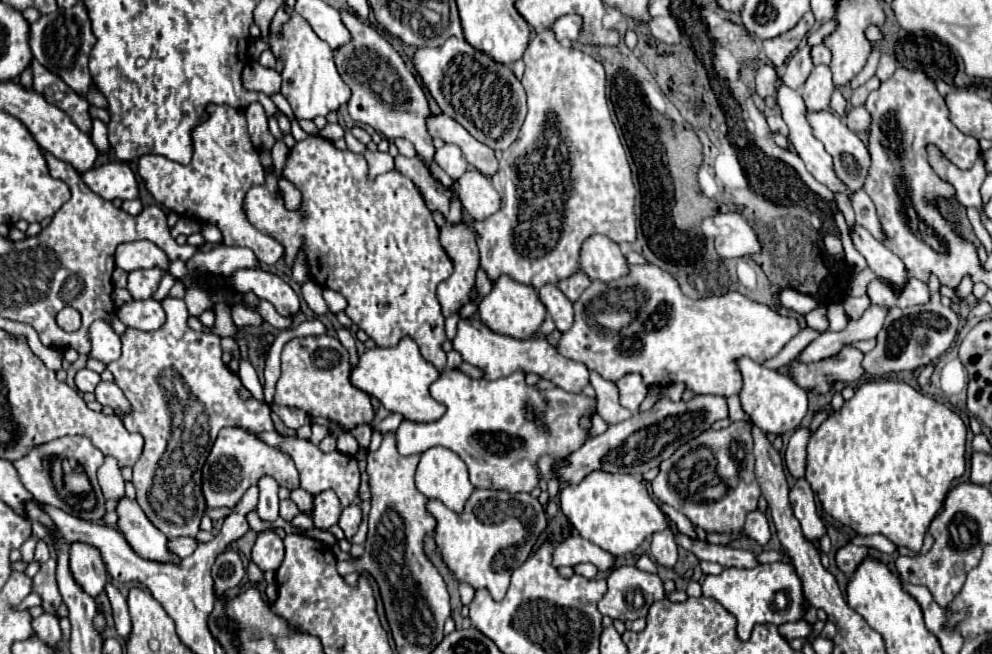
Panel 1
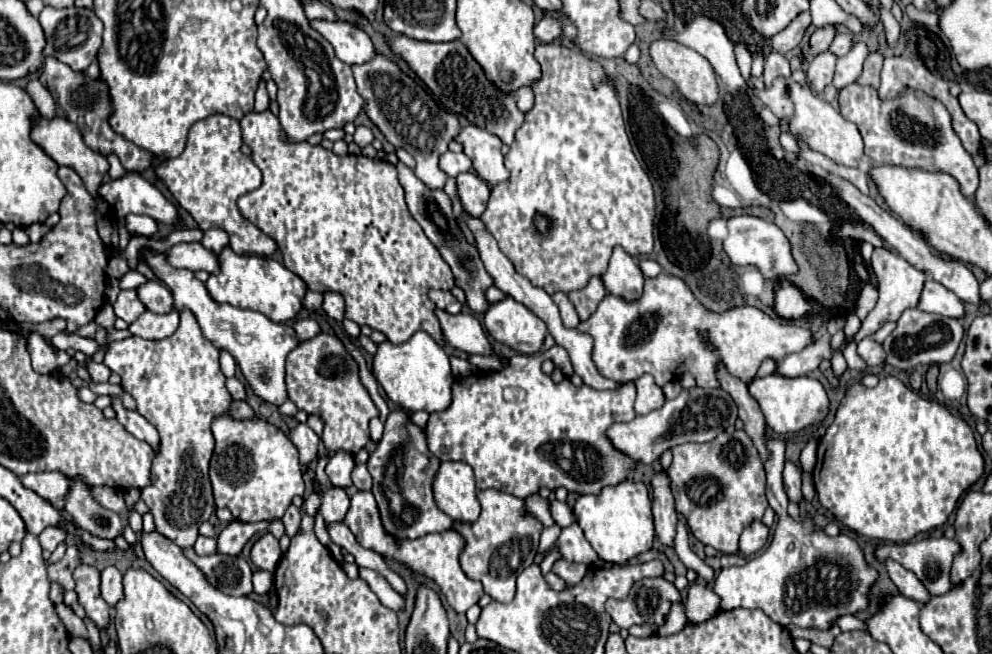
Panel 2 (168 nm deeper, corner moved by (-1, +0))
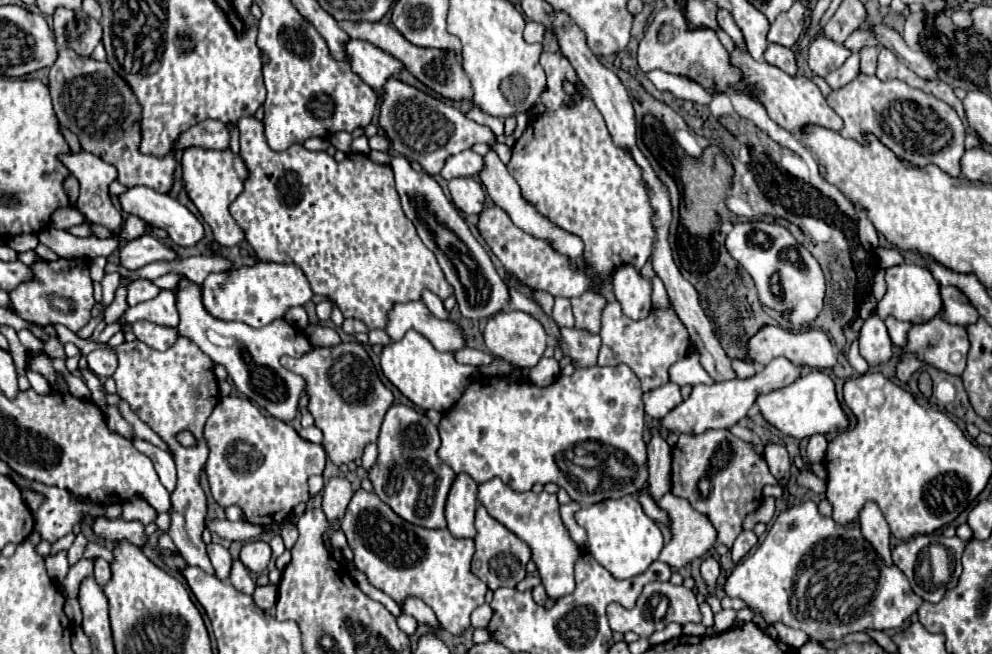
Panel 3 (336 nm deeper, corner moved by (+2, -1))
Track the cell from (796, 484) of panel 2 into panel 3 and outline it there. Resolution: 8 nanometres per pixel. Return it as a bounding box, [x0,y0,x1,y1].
[764,444,790,486]

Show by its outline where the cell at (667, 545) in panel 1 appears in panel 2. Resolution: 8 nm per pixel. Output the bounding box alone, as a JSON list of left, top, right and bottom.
[651,471,677,547]

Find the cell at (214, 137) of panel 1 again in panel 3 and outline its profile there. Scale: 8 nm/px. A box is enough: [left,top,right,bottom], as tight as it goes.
[182,148,248,246]

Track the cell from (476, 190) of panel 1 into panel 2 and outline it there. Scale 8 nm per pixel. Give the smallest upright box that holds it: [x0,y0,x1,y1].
[457,171,489,217]

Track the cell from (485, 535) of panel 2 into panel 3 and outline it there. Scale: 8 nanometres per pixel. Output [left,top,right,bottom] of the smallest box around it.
[472,506,530,590]

